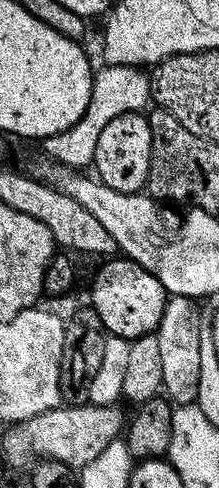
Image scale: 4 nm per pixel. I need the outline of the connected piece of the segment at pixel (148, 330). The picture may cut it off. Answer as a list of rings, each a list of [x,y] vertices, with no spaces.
[[[111,256],[104,262],[107,263],[96,272],[91,282],[89,306],[101,316],[101,324],[105,324],[108,335],[130,340],[155,333],[169,297],[157,276],[126,256]]]

